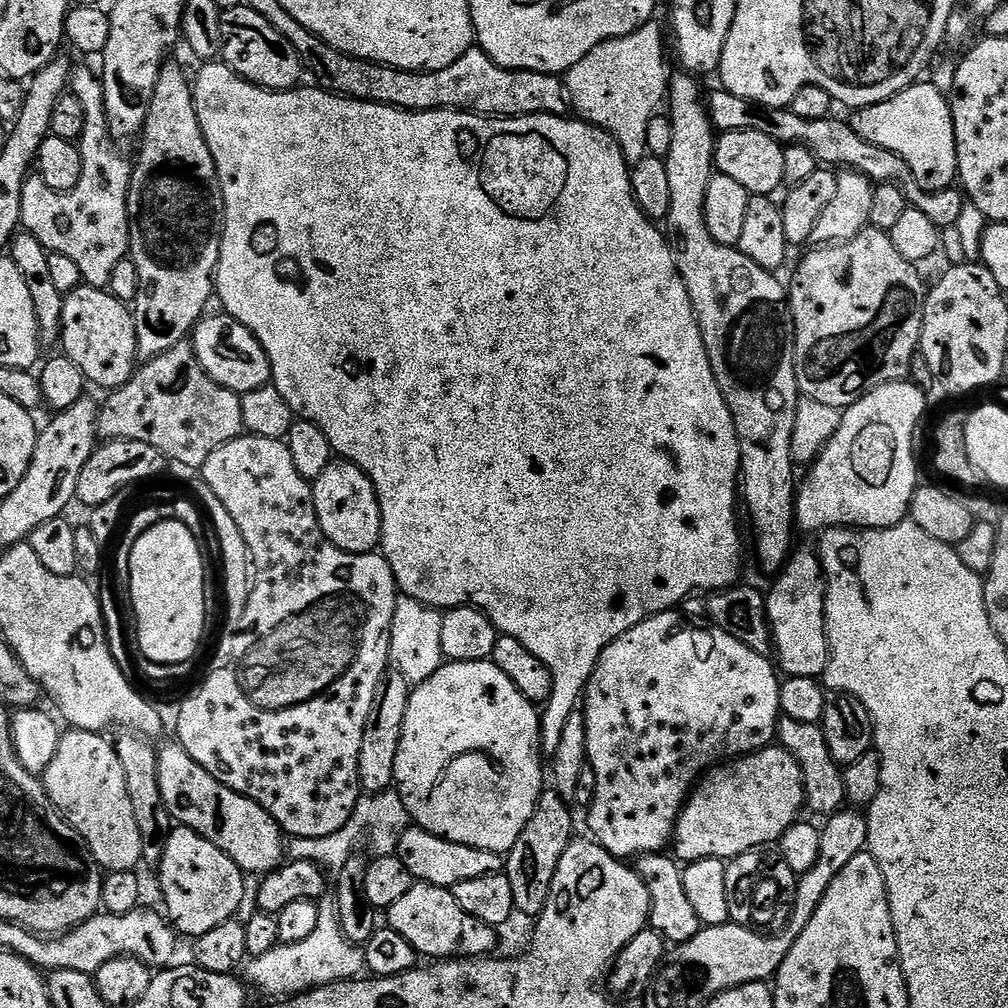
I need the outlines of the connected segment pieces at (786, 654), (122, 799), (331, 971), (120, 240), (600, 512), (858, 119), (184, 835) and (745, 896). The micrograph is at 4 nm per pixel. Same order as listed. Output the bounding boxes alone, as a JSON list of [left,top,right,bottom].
[[766,550,828,677],[42,731,144,872],[246,894,365,998],[20,67,133,289],[192,62,740,757],[850,83,957,192],[158,826,245,938],[726,850,798,929]]

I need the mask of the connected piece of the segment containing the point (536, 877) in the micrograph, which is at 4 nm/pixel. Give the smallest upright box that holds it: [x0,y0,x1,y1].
[506,790,574,918]

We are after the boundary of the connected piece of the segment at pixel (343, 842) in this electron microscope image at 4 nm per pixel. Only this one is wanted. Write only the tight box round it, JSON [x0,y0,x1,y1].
[290,790,410,870]

